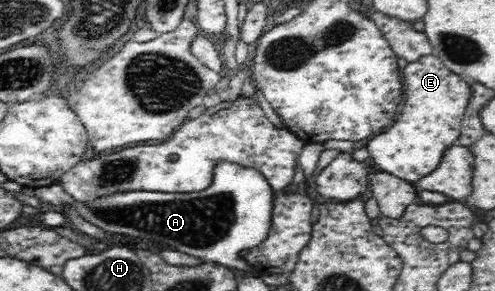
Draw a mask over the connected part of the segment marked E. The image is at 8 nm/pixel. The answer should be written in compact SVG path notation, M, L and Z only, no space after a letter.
M433 54L408 62L402 74L406 96L402 111L388 130L370 138L367 148L370 158L383 172L414 183L438 170L446 148L458 140L471 90L463 77L444 66Z

